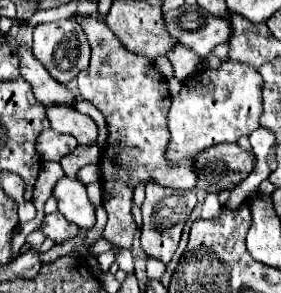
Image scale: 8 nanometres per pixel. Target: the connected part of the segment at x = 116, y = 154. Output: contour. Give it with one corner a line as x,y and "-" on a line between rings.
77,16
81,28
91,44
91,64
79,72
79,92
85,100
91,100
105,116
109,128
109,144
101,154
101,174
103,174
103,208
109,220
103,230
103,238
121,248
131,248
135,234
135,220
131,214
133,190
141,182
155,180
163,186
179,190
193,190
197,176
193,172
193,158
181,164
169,164
165,160
165,148
169,144
167,114
171,106
171,96
167,80
155,70
153,62
145,56
129,52
123,48
117,36
105,22
91,16

